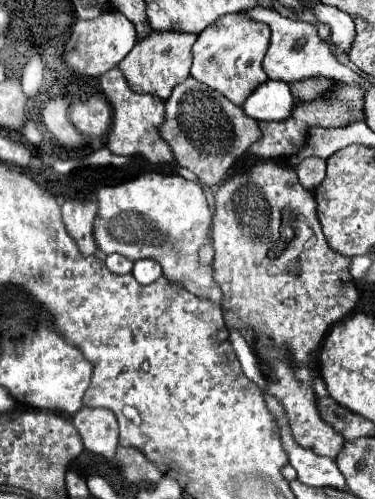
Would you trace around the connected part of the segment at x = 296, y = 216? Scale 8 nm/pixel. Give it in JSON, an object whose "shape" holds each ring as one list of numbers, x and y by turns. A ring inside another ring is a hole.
{"shape":[[274,160,256,164,246,174,226,178,216,192,216,214,212,226,214,238,214,280,222,290,222,312,224,322,230,330,238,330,250,344,254,354,270,366,266,376,266,392,278,398,288,414,288,424,298,446,304,446,320,456,336,460,344,446,344,438,318,414,316,392,312,388,310,358,320,348,326,332,340,320,344,320,358,304,359,293,356,282,348,270,350,258,334,252,320,228,316,218,316,200,300,182,292,168,280,166],[266,348,284,350,286,360,272,360,266,356]]}

